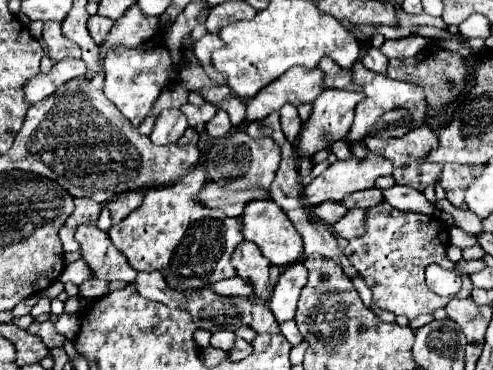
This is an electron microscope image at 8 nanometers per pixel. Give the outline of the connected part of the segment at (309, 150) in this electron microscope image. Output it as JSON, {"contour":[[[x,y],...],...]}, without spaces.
{"contour":[[[336,88],[324,90],[312,104],[314,110],[300,134],[298,154],[308,158],[316,150],[326,148],[326,138],[346,138],[354,120],[354,108],[360,100],[364,100],[362,92],[346,92]]]}

